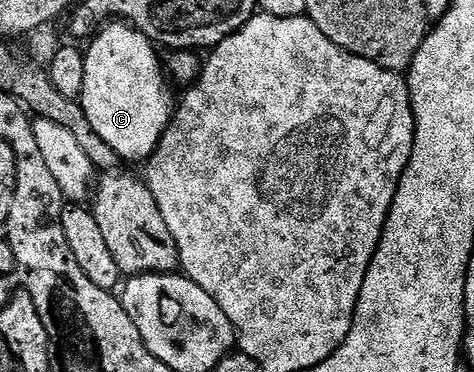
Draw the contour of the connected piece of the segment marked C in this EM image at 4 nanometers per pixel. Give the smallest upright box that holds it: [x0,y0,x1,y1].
[78,20,174,163]

